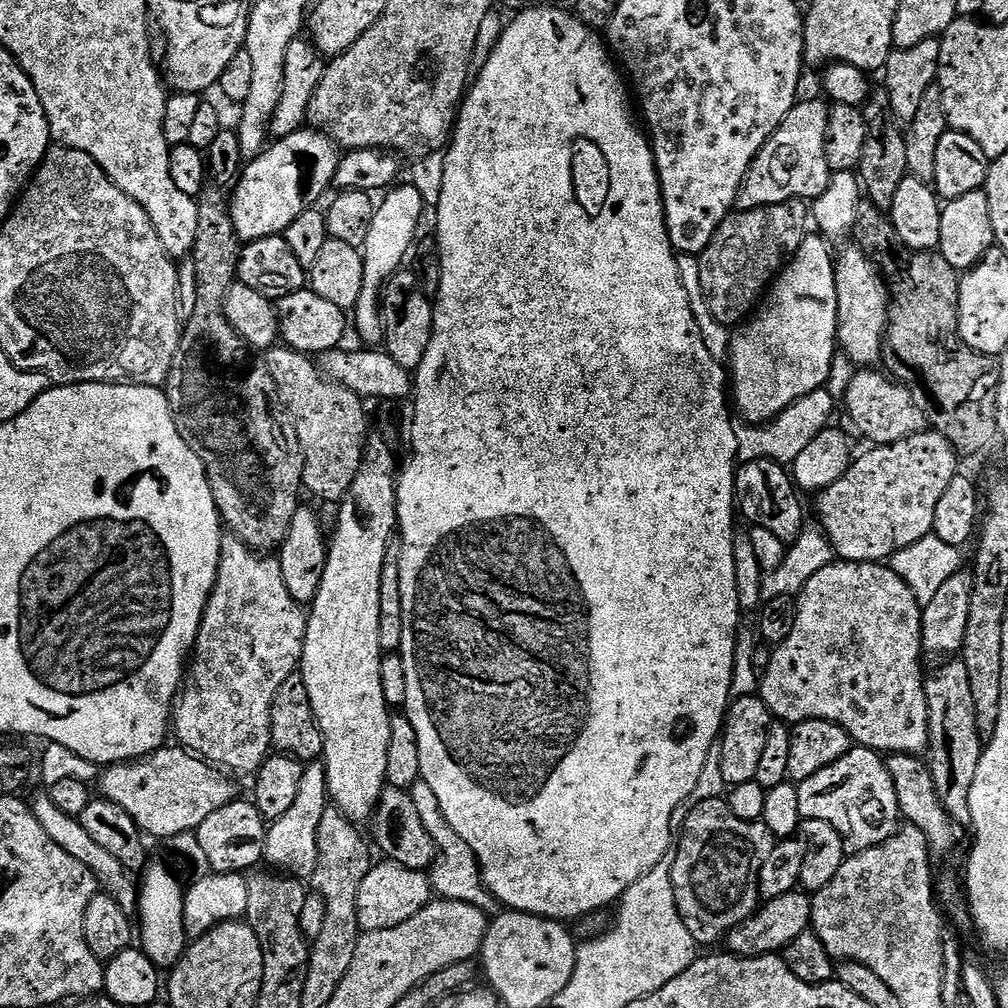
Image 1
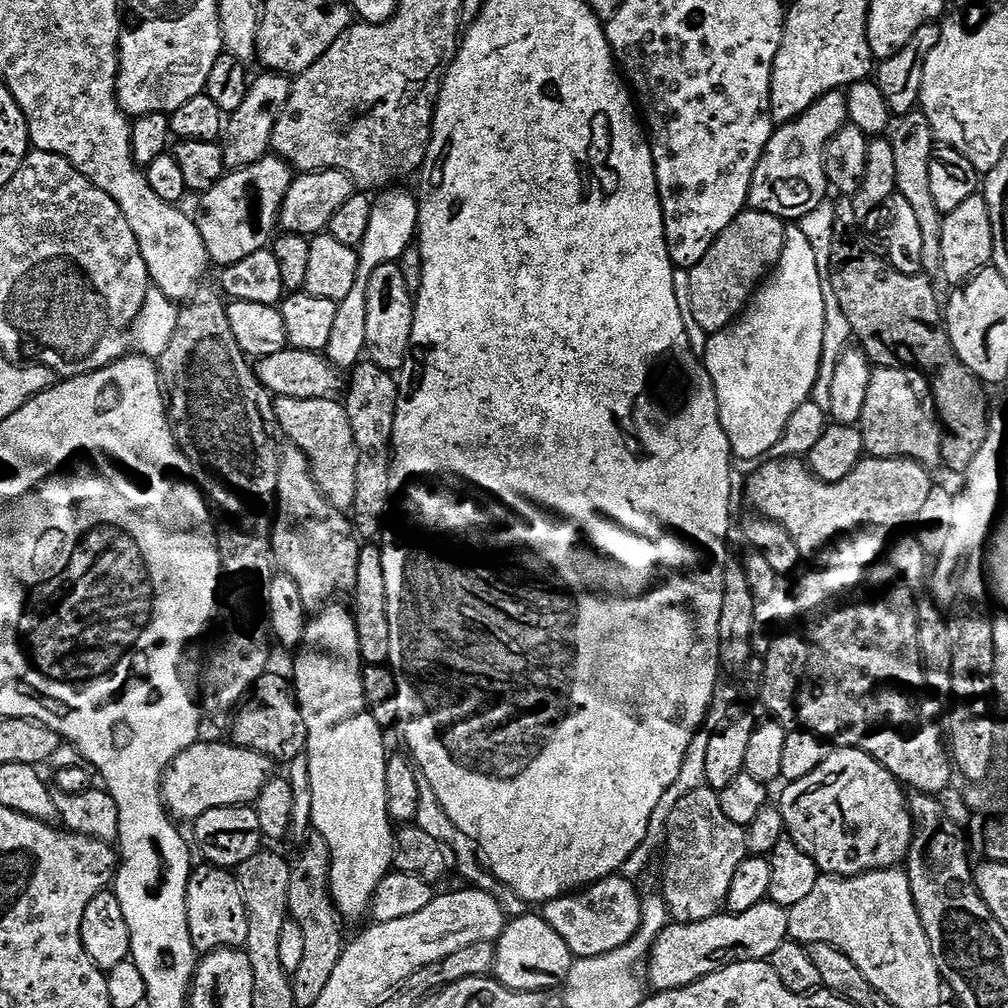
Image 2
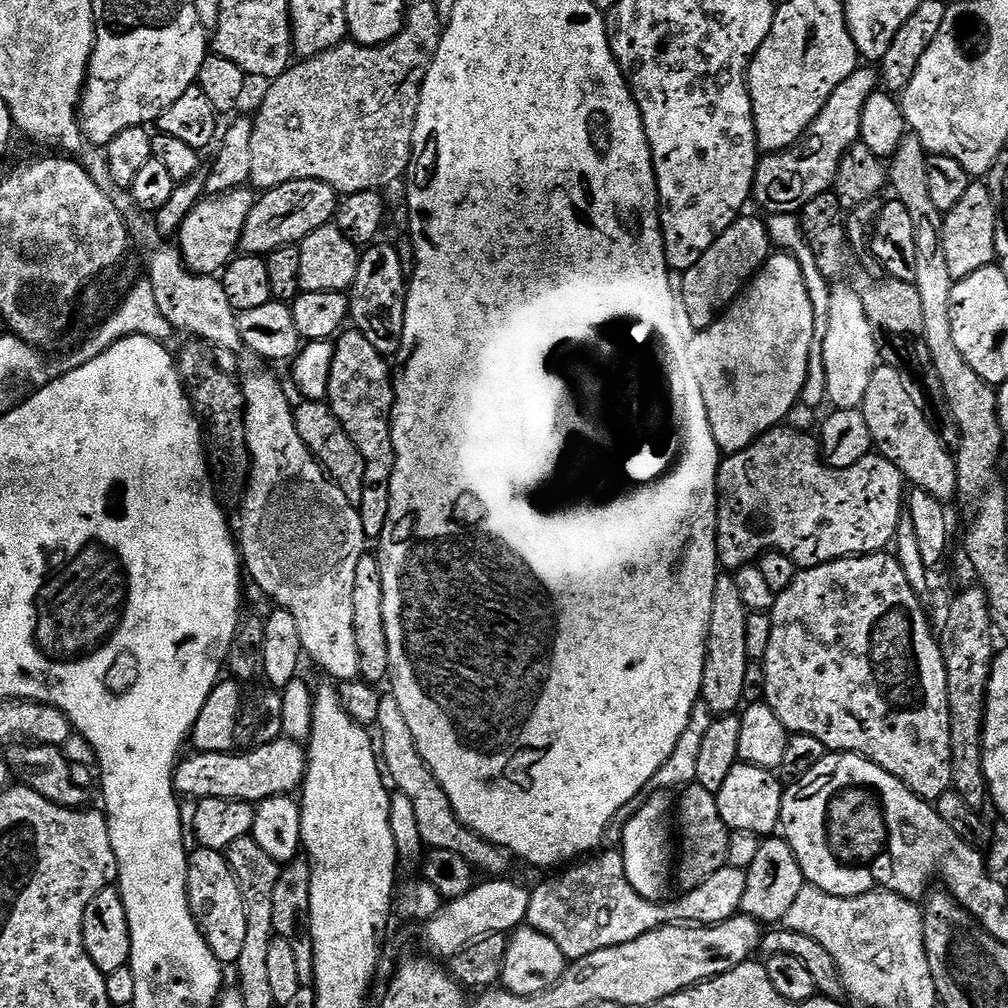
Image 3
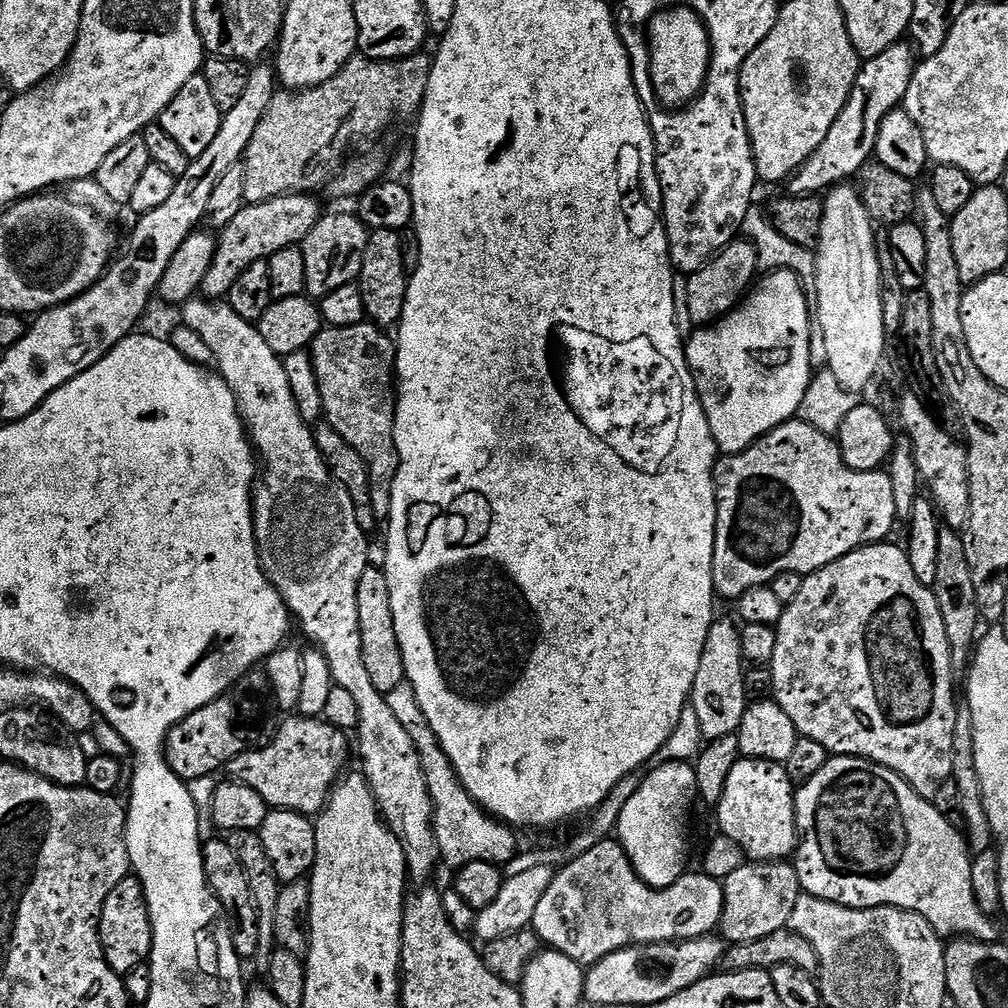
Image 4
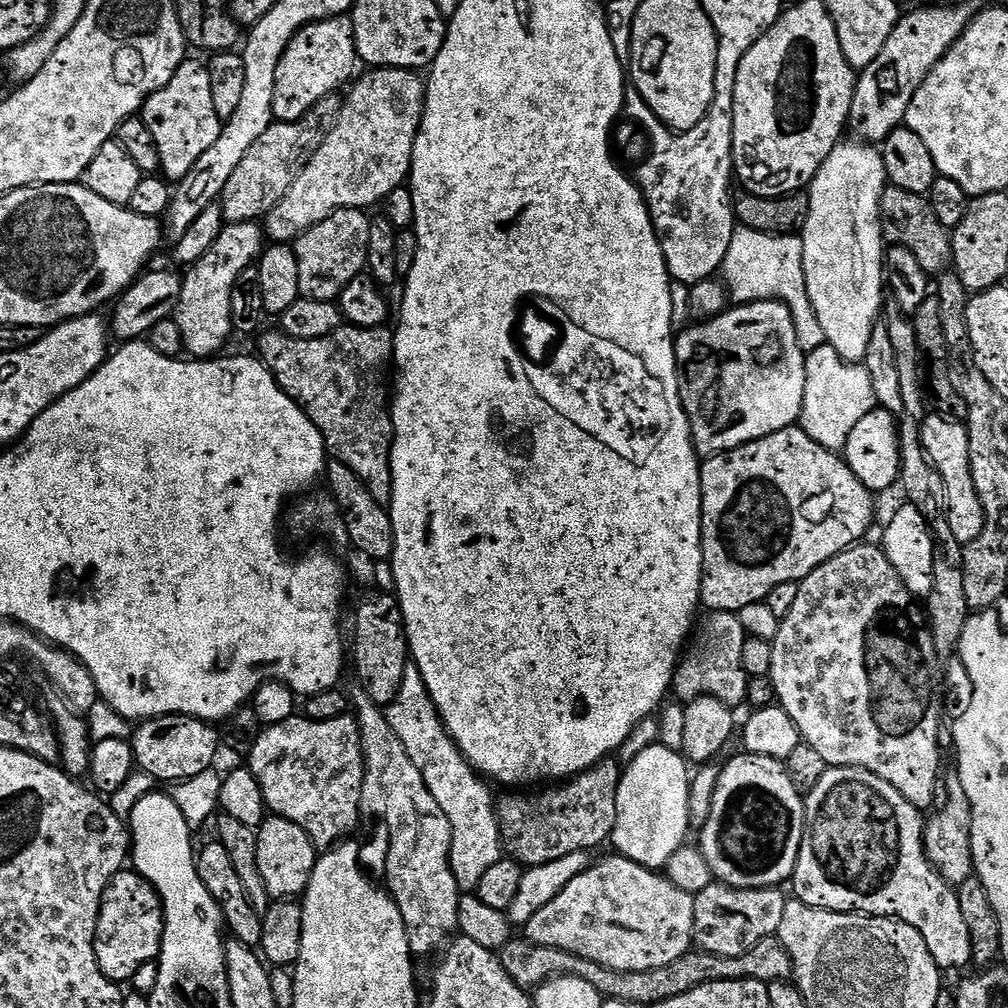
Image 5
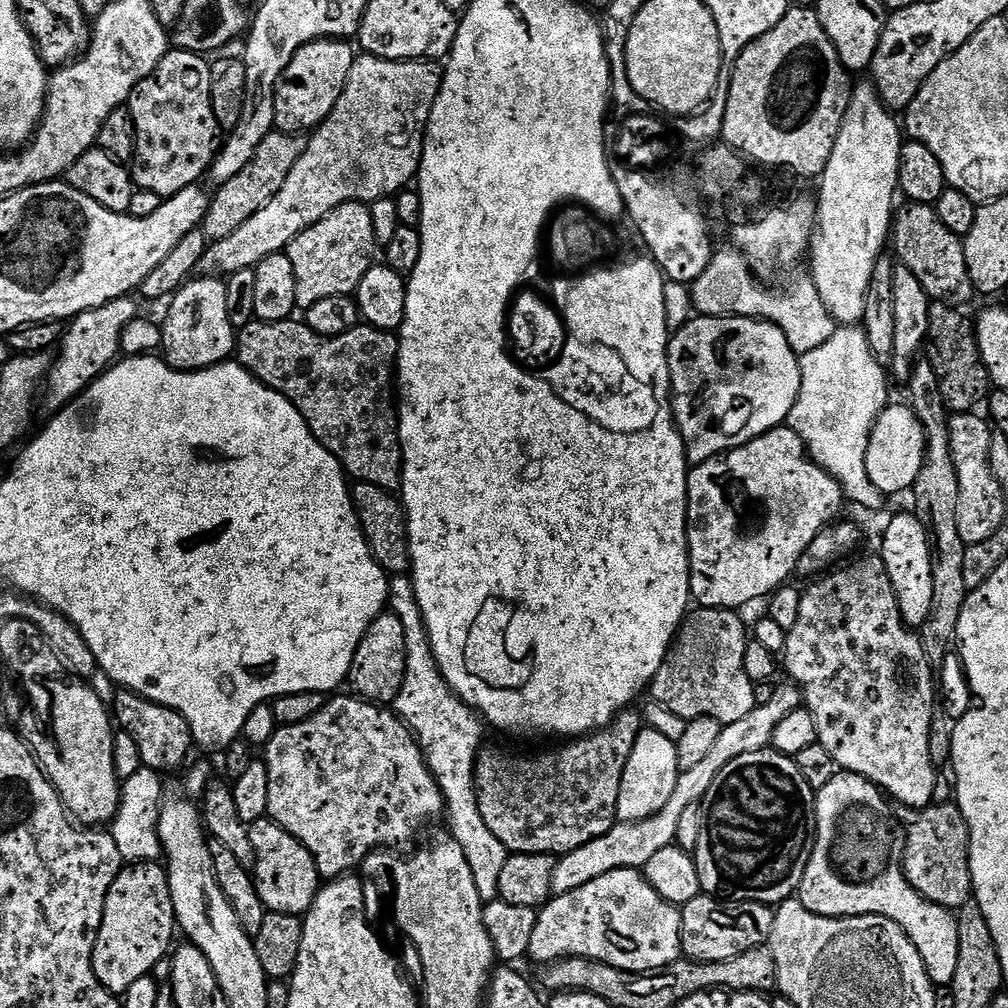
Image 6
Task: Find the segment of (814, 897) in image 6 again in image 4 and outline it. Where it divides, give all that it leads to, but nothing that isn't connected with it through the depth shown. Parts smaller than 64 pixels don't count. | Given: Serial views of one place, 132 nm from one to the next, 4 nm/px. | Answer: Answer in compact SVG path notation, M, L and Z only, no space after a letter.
M832 756L814 778L803 781L796 788L796 831L798 833L798 857L795 861L800 874L800 887L809 896L817 896L823 900L832 900L835 904L844 904L847 908L905 908L917 912L941 938L971 938L992 942L997 939L996 928L992 925L993 917L983 912L975 900L974 887L971 881L973 853L965 833L955 828L938 809L932 805L931 799L922 797L911 788L894 770L873 760L862 760L859 756Z

